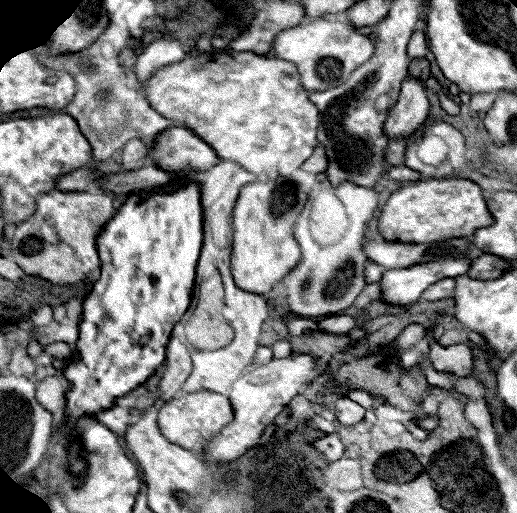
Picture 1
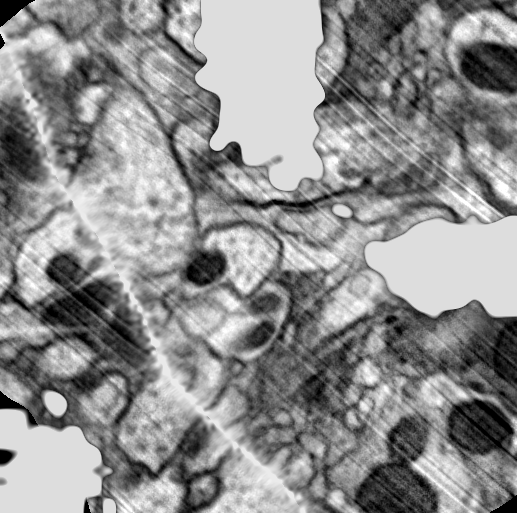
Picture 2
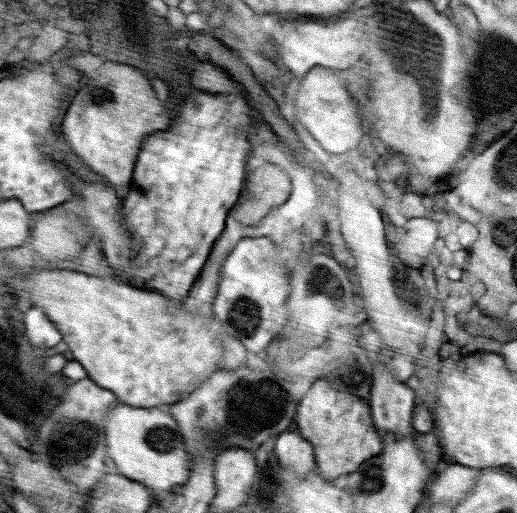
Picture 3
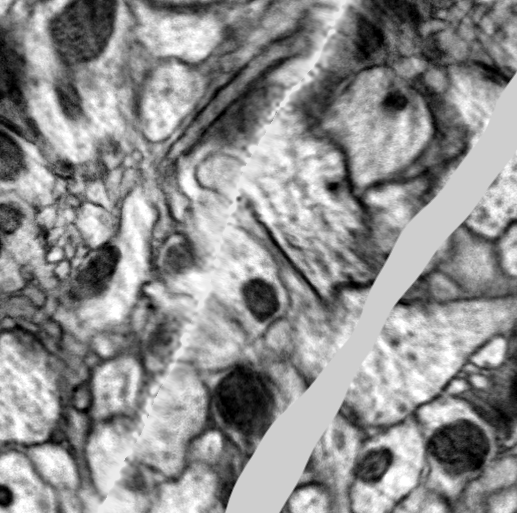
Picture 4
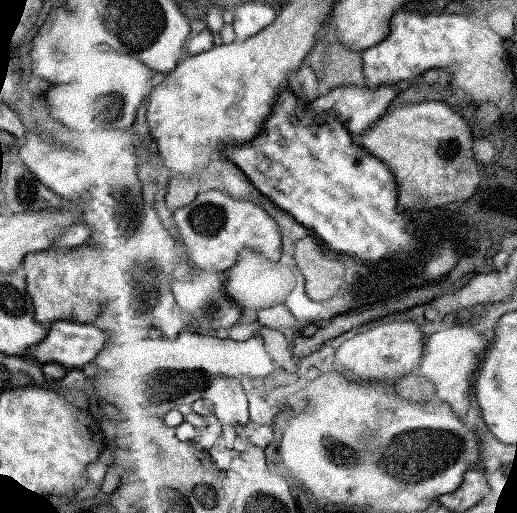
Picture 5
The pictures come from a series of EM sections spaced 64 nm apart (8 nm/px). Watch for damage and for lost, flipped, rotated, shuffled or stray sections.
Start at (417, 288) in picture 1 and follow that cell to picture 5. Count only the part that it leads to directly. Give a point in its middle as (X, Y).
(70, 344)

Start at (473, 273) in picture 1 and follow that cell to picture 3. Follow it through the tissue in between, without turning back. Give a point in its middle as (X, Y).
(424, 422)

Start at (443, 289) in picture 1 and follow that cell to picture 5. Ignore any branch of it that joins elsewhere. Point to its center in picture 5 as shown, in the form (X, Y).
(111, 355)

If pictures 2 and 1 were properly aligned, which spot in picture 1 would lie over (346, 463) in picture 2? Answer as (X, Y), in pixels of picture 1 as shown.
(443, 411)

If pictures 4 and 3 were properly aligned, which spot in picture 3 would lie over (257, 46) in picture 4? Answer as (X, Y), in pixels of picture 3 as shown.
(245, 54)

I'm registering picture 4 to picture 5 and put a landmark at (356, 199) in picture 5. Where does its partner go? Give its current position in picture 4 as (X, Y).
(295, 175)

